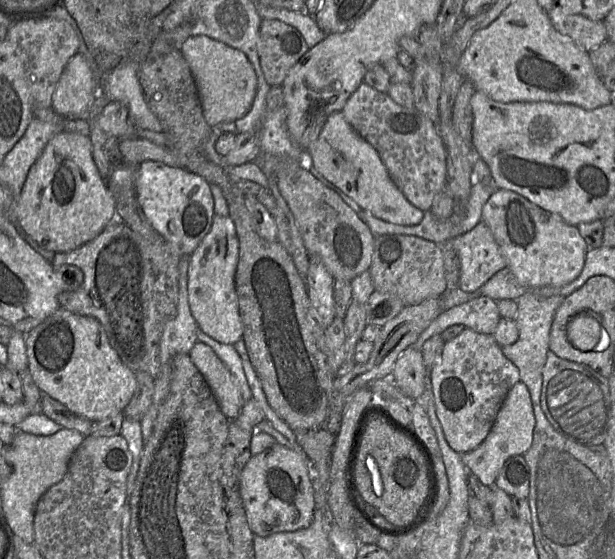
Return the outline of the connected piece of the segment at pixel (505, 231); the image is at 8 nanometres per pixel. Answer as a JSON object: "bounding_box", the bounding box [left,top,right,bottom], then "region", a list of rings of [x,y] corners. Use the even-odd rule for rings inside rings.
{"bounding_box":[482,189,588,289],"region":[[[495,189],[482,211],[482,220],[491,230],[507,267],[517,281],[528,289],[563,286],[578,277],[588,246],[577,226],[567,224],[525,197],[506,189]]]}

